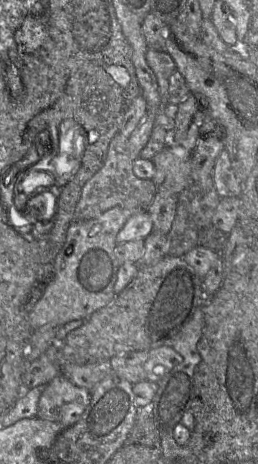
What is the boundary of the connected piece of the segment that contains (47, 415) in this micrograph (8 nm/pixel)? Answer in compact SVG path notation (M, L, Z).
M59 374L41 394L37 417L69 428L76 424L91 402L91 392Z

